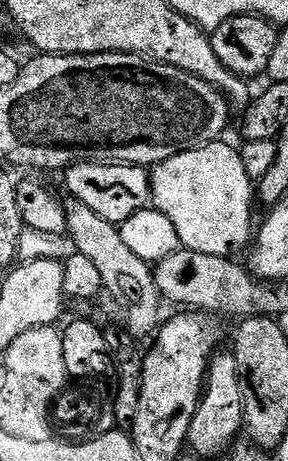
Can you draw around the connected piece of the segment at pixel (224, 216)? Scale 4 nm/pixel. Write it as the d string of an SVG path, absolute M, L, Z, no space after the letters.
M215 141L207 147L197 147L176 157L168 157L168 161L157 164L150 171L150 194L153 206L175 225L185 250L229 256L230 247L251 246L256 231L255 224L250 224L254 219L256 191L248 173L244 173L242 152L237 146L229 147L226 141Z

